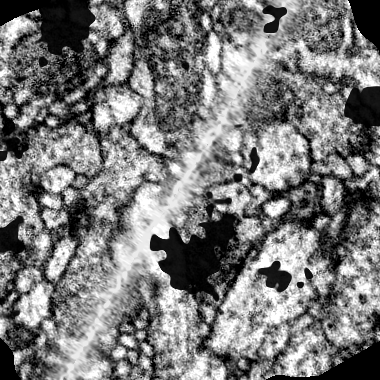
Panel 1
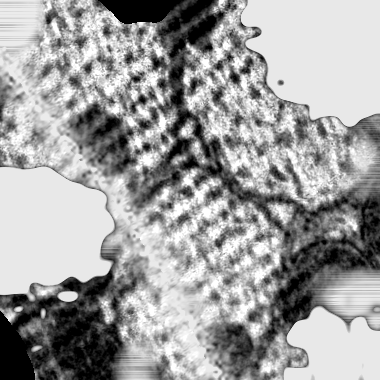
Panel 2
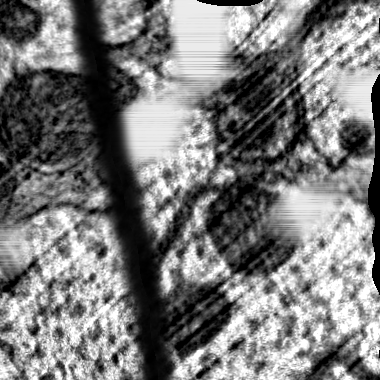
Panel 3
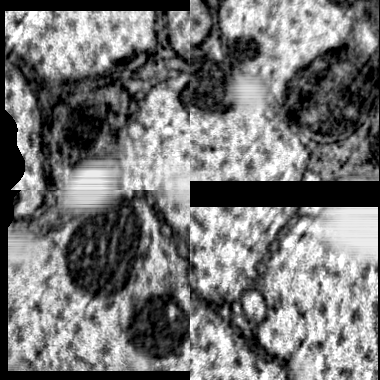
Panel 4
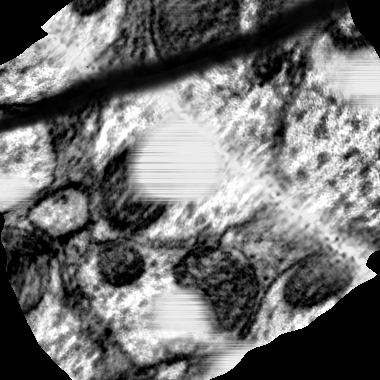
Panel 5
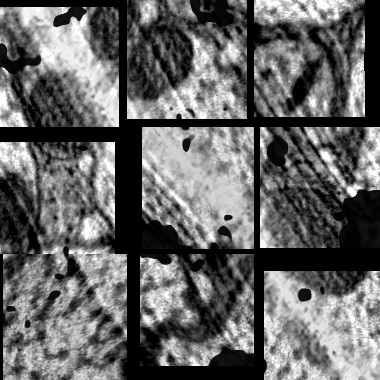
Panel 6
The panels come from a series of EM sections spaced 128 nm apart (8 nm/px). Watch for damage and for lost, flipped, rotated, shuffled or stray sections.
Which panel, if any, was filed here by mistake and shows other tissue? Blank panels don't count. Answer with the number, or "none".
1

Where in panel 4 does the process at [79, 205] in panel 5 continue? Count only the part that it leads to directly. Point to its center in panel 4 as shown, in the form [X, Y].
[189, 32]

